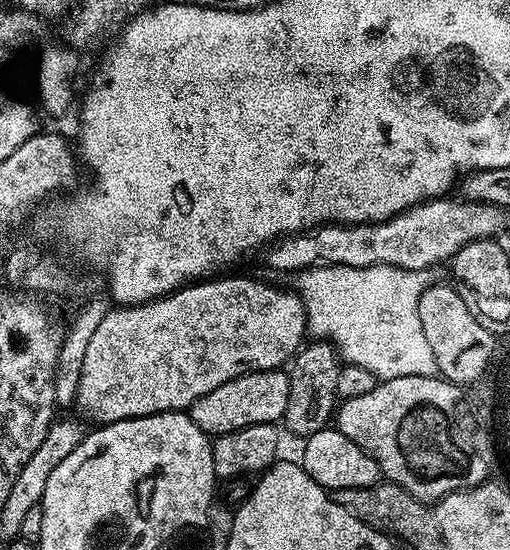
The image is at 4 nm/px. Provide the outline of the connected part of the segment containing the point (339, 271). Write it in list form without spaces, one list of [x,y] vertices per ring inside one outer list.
[[[319,264],[296,273],[295,291],[305,307],[308,335],[331,342],[344,363],[371,370],[378,381],[437,376],[435,354],[423,334],[423,322],[419,322],[419,298],[431,283],[429,276],[428,271],[403,270],[390,264]]]

